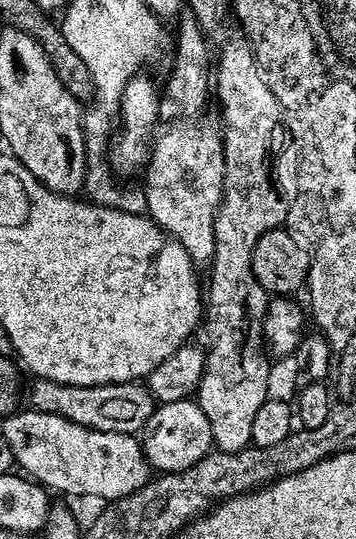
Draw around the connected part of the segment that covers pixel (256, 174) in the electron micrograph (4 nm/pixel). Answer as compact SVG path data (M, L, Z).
M236 33L233 39L225 38L220 47L220 56L214 59L214 97L220 101L220 115L224 118L224 127L222 123L222 138L224 141L224 196L220 202L220 207L216 210L216 220L214 221L214 257L210 264L212 276L206 283L206 314L202 319L203 330L208 330L208 343L206 342L206 369L202 373L202 381L199 389L196 390L195 398L200 404L202 413L206 413L206 421L210 421L210 433L212 434L212 446L217 451L241 451L242 448L252 443L252 434L254 433L254 416L258 414L258 409L270 398L268 391L268 359L266 354L266 340L264 337L264 318L268 312L270 295L264 291L262 285L258 283L257 277L254 277L254 270L251 269L251 253L254 251L254 245L268 230L279 228L287 220L288 210L292 204L292 198L296 196L296 163L284 163L284 150L289 150L290 136L288 128L284 122L284 112L280 110L280 102L274 97L274 93L266 85L264 75L260 72L260 66L256 63L256 58L252 52L252 46L243 34Z

